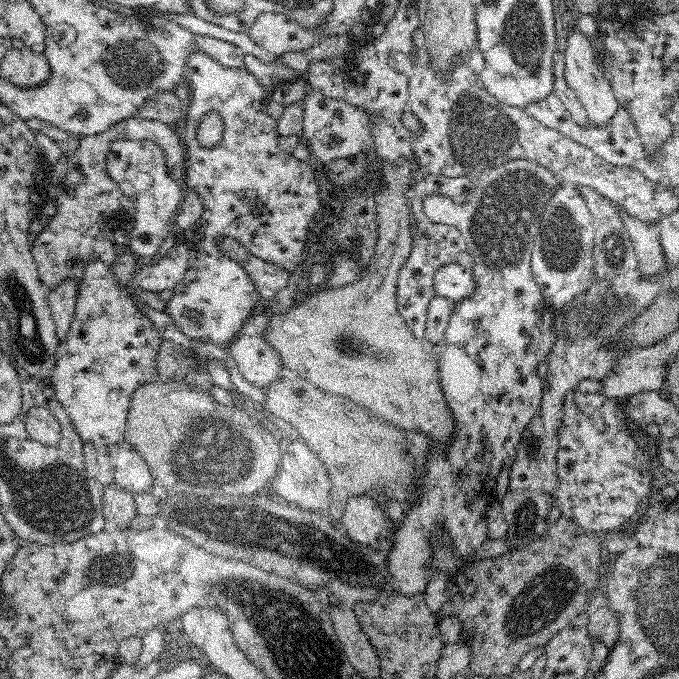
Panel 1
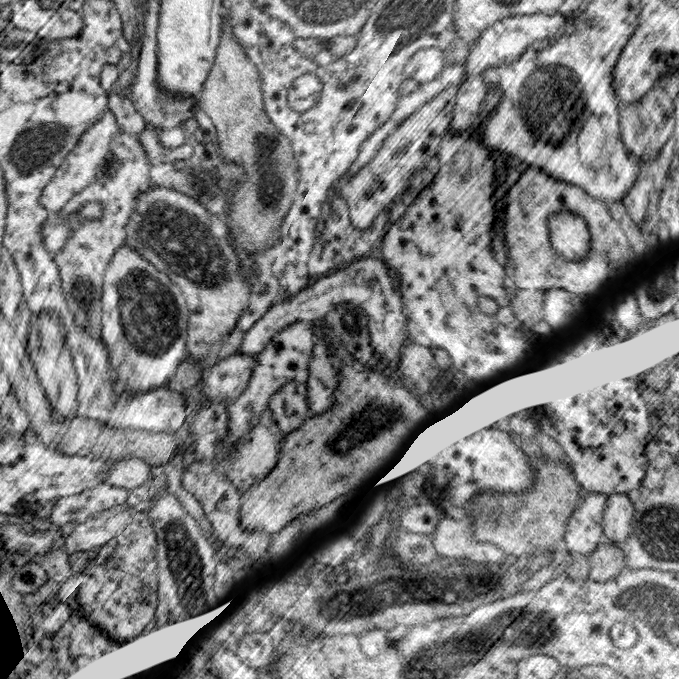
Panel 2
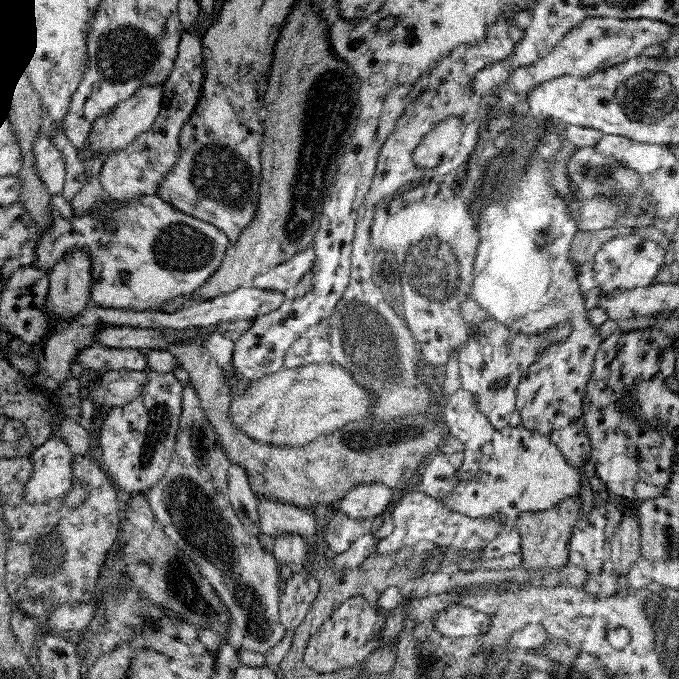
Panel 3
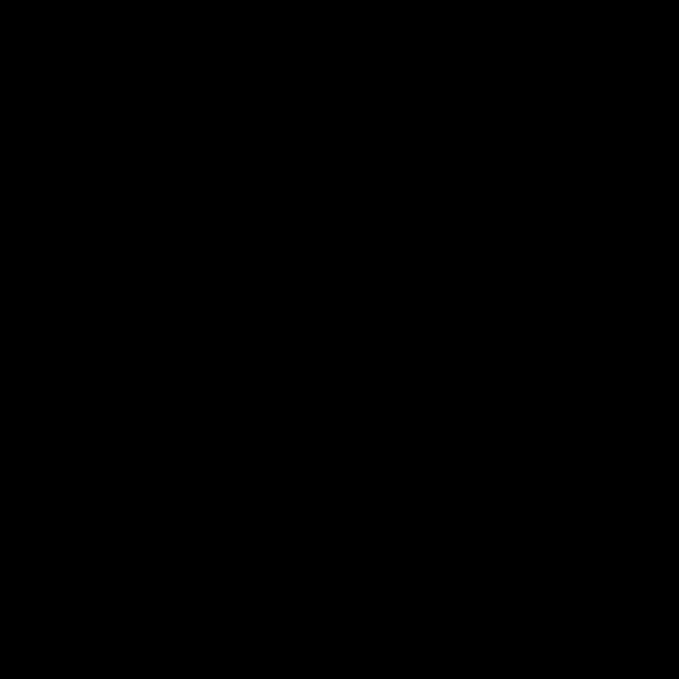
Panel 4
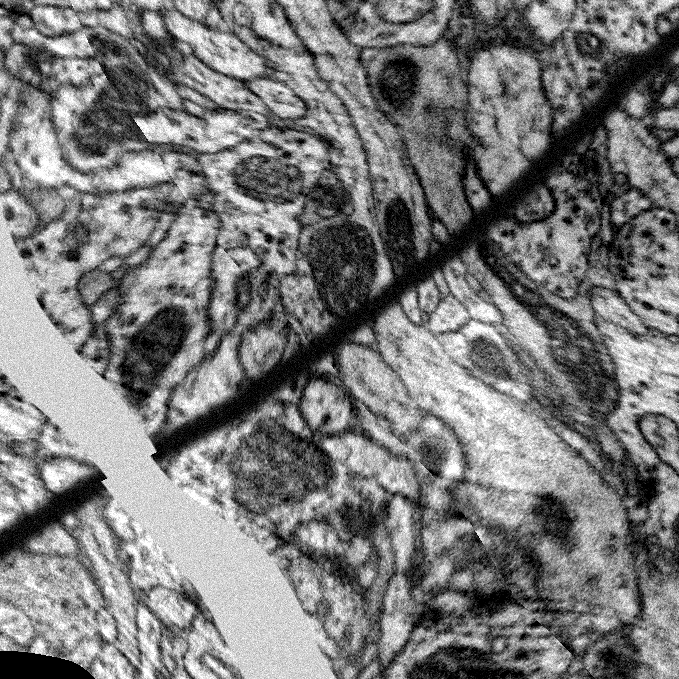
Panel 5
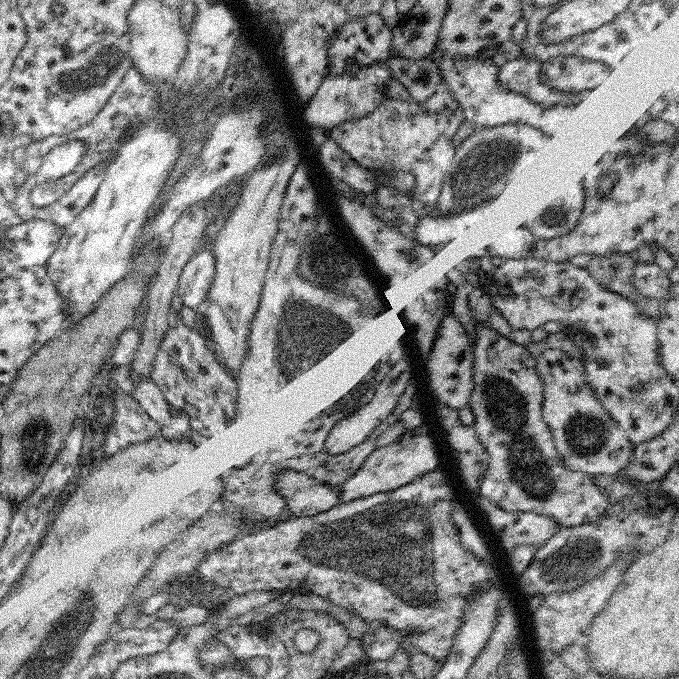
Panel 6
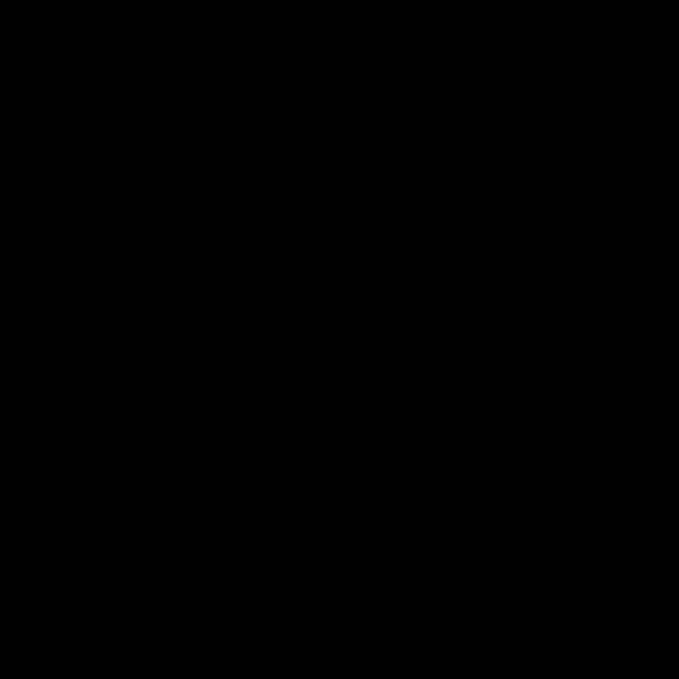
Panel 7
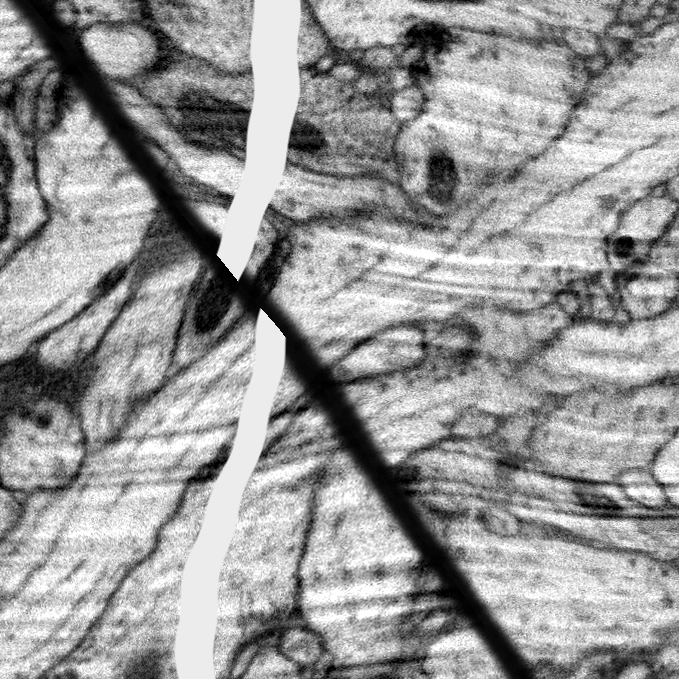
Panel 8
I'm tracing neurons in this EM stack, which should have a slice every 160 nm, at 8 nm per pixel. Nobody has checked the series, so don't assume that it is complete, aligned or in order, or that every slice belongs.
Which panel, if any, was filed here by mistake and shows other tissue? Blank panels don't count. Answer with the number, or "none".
8

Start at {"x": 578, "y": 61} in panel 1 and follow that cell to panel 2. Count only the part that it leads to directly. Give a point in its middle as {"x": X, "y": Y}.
{"x": 75, "y": 173}

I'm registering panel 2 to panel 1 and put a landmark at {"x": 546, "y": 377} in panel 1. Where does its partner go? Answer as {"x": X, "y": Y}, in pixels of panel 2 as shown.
{"x": 161, "y": 485}

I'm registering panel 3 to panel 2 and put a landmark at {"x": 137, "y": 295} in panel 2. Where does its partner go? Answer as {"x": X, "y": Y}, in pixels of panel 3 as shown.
{"x": 182, "y": 230}

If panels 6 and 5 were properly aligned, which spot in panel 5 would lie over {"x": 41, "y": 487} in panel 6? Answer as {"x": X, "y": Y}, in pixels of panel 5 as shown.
{"x": 588, "y": 417}

